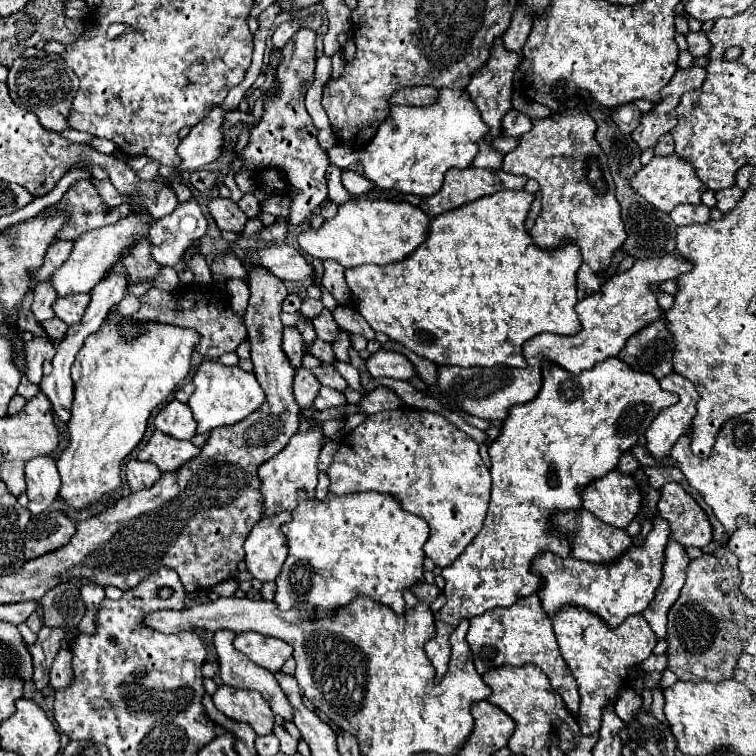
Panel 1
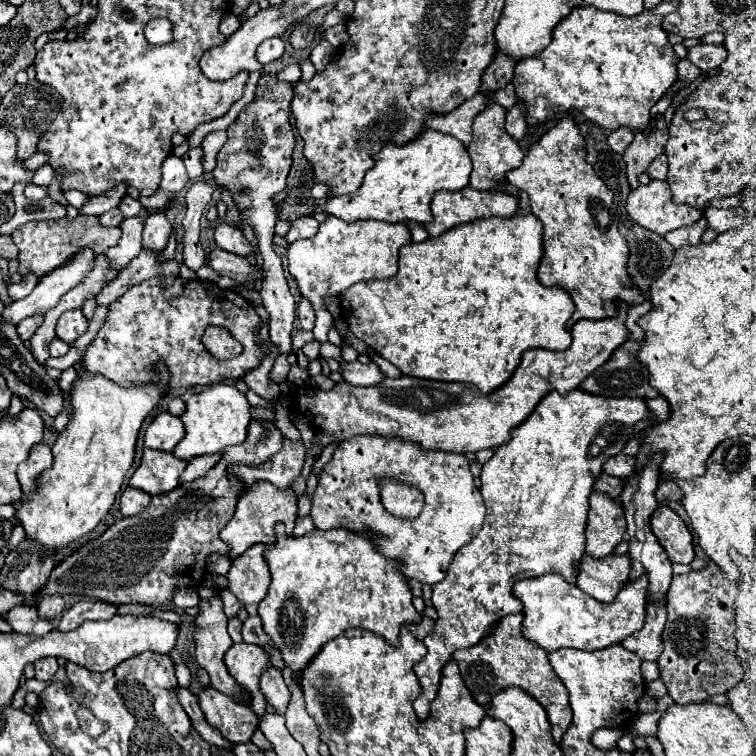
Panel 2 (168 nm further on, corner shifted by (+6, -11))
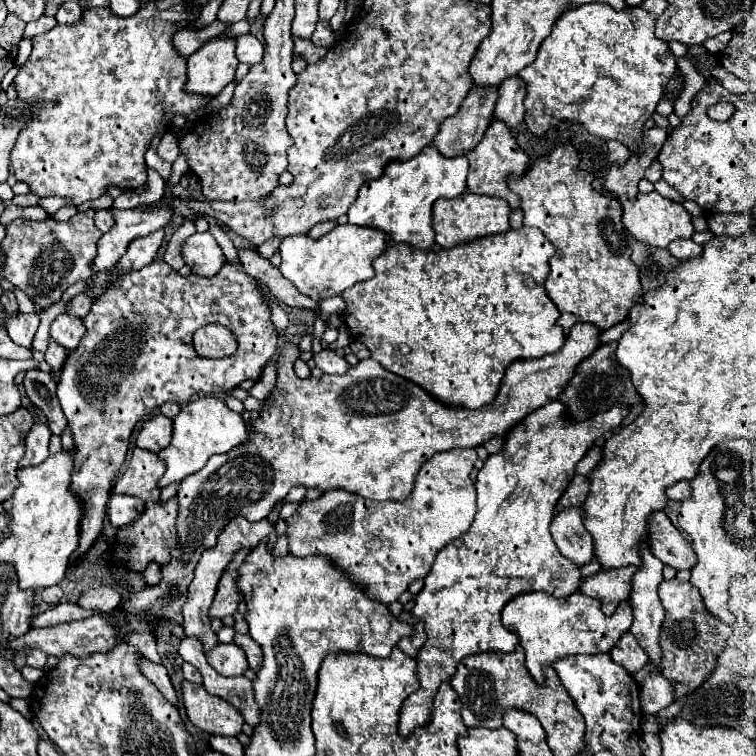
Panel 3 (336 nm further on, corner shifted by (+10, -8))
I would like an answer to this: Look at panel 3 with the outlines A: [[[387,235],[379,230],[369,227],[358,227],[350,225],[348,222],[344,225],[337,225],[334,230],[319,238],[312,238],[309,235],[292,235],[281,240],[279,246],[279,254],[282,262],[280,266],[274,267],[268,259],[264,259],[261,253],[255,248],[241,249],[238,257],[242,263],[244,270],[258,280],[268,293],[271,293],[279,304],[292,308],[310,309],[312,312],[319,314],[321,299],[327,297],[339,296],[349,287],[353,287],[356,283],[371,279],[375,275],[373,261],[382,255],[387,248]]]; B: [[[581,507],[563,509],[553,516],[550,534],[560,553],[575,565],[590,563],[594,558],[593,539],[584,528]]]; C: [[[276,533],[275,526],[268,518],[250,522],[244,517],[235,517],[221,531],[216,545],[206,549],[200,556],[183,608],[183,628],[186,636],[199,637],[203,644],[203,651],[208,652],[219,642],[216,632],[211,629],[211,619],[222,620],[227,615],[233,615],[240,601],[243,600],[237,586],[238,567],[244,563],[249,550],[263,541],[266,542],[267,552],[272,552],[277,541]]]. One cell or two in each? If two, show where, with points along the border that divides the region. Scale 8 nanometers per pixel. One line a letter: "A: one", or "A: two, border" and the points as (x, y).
A: two, border (278, 268), (279, 272), (301, 293), (318, 301)
B: one
C: two, border (248, 550), (240, 549), (221, 572), (215, 594), (207, 611), (207, 615), (211, 618)

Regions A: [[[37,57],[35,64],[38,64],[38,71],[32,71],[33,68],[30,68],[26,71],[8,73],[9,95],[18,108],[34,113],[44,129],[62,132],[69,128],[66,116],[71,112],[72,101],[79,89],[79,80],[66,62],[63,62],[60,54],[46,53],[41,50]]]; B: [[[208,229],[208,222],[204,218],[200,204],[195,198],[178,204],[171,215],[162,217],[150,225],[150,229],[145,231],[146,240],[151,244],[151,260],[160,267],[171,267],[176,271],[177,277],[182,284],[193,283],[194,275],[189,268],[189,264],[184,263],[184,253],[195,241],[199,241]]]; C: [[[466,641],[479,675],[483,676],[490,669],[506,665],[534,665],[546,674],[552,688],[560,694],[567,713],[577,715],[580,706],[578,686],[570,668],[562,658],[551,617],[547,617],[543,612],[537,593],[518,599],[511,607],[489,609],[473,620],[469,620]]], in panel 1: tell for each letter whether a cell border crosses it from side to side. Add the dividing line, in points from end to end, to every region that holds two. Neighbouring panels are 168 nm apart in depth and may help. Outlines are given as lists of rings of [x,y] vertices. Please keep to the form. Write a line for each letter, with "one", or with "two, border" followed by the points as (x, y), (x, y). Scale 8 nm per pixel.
A: one
B: one
C: one

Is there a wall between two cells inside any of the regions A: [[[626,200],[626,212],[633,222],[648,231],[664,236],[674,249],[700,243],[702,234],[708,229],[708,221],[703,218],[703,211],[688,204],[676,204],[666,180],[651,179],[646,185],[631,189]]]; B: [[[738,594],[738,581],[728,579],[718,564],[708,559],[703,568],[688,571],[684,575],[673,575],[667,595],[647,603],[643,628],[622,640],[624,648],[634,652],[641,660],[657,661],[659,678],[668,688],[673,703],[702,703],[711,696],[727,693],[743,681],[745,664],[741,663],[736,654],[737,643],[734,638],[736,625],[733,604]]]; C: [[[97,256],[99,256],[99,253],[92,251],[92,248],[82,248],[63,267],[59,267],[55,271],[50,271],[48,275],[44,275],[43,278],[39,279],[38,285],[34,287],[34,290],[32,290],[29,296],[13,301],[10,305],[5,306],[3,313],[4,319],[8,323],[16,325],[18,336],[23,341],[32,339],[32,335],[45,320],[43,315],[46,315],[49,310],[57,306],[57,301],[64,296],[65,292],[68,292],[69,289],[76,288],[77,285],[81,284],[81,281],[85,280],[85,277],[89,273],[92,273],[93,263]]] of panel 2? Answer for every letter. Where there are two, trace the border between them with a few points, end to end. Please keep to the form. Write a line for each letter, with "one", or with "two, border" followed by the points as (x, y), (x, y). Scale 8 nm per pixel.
A: two, border (702, 217), (693, 223), (671, 229), (663, 235)
B: two, border (666, 596), (667, 616), (660, 634), (662, 650), (657, 661)
C: two, border (42, 315), (29, 315), (16, 325)

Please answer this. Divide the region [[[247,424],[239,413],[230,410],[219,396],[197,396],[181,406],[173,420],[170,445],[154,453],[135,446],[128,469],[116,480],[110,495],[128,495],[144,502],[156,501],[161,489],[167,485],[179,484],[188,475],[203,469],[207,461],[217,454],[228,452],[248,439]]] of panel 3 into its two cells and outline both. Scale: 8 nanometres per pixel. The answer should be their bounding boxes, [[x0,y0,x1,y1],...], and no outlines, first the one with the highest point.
[[157,396,248,489],[110,446,165,502]]

